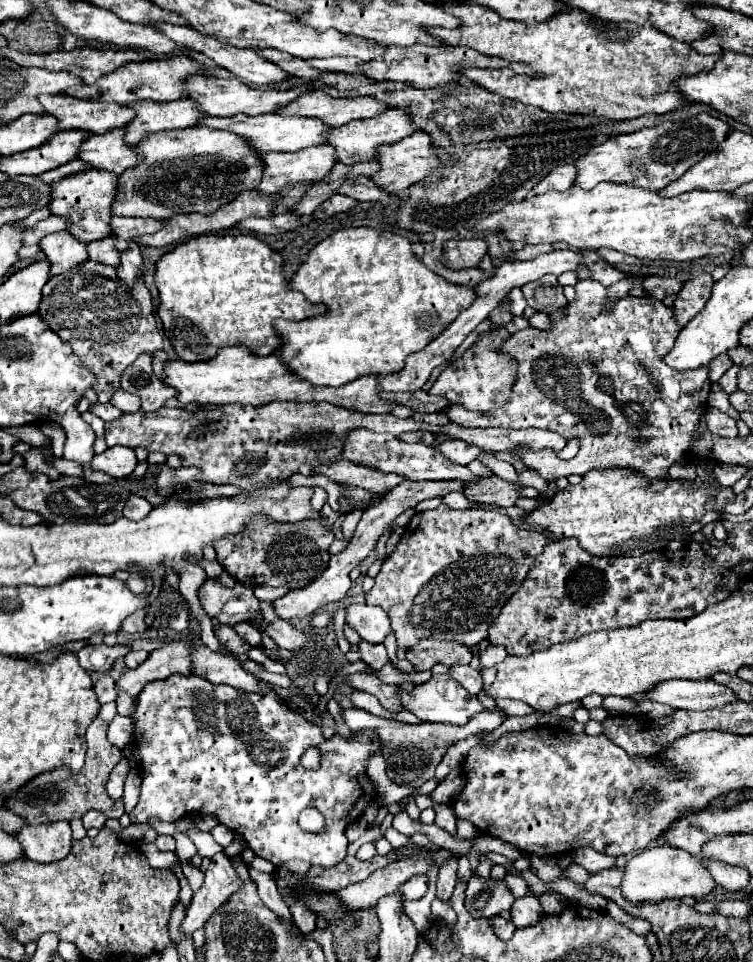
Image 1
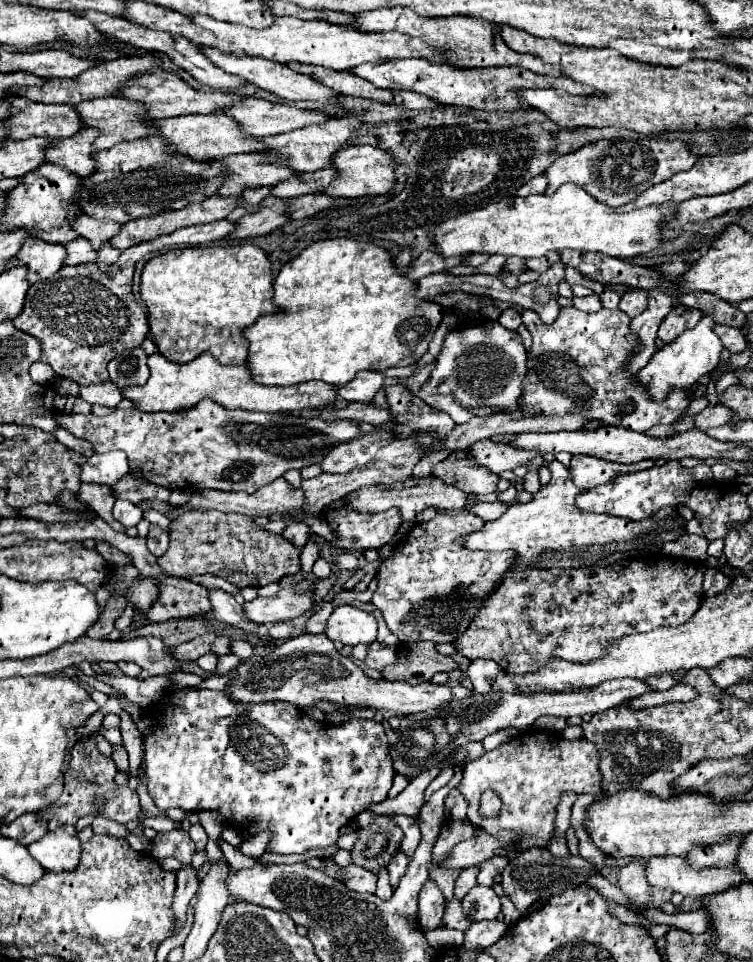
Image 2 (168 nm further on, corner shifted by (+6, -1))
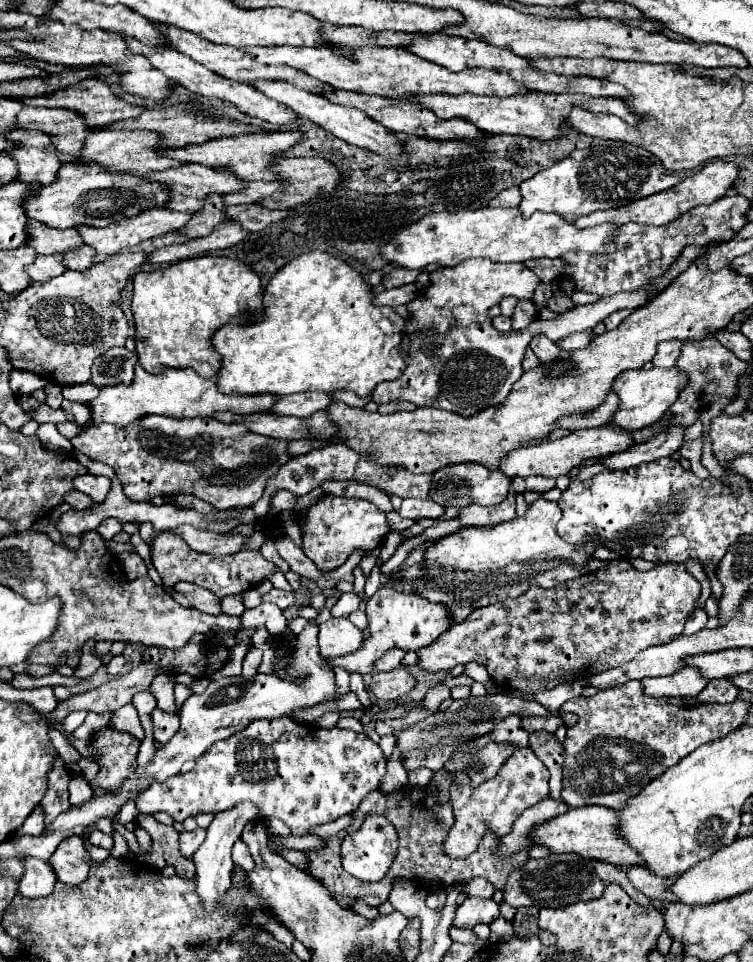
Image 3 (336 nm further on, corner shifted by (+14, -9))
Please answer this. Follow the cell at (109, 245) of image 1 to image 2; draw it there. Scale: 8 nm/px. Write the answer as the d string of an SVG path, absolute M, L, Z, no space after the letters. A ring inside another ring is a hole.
M74 239L72 243L64 245L68 255L64 259L64 265L82 265L82 263L90 263L96 261L96 251L92 249L92 245L86 239Z

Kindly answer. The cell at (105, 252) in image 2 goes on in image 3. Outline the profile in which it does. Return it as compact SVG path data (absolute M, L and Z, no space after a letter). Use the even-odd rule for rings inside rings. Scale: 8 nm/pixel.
M86 245L80 251L68 251L68 255L64 255L64 265L66 269L86 271L94 265L94 257L96 257L96 251L90 245Z

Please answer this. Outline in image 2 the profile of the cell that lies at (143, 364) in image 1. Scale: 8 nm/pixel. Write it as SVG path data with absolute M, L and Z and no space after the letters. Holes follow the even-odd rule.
M134 347L130 351L122 351L120 355L116 355L108 363L110 381L116 383L120 389L124 389L124 387L128 387L132 383L144 385L146 379L150 377L146 359L148 357L146 357L146 353L140 347Z

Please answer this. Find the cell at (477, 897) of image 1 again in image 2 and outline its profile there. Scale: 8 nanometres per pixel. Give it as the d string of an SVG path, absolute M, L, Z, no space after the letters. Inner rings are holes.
M476 885L466 893L462 907L470 921L490 921L496 919L500 913L500 897L494 893L492 887Z

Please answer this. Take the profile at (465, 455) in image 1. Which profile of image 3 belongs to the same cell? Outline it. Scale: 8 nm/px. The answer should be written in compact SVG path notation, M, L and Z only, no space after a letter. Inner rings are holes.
M608 425L600 427L600 429L584 429L584 431L576 431L570 433L568 437L556 439L556 441L548 441L548 443L540 443L536 447L520 447L510 451L508 455L504 455L500 459L500 471L506 477L530 477L530 475L544 475L544 477L560 477L560 475L568 475L576 465L580 465L584 459L590 457L600 457L600 455L612 455L612 453L620 453L626 451L634 441L624 435L624 433L614 433Z

